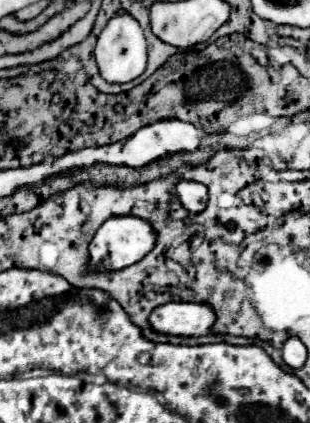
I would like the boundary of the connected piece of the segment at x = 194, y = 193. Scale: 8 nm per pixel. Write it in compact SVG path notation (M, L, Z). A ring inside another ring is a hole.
M181 180L181 182L177 182L175 192L177 192L177 198L183 204L183 208L189 210L191 214L199 214L199 212L205 210L205 206L207 206L207 188L203 184Z

